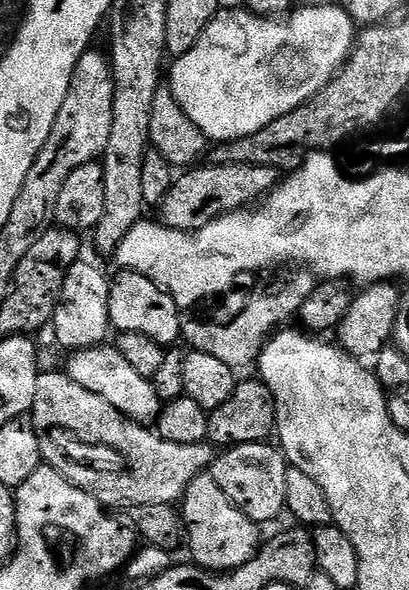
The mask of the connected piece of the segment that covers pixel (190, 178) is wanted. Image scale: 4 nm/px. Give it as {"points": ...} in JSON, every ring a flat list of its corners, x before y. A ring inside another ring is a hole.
{"points":[[206,163,205,168,201,167,190,167,174,179,171,190,167,190,167,198,163,198,159,206,160,223,180,232,194,232,210,224,212,220,226,216,229,212,248,209,254,202,268,196,279,183,279,173,271,166,250,164,219,166]]}

